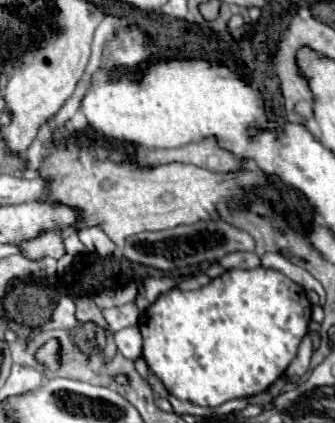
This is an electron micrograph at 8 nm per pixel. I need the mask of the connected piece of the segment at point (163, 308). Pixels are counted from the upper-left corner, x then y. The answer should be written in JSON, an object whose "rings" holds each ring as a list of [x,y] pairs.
{"rings":[[[262,266],[254,270],[226,270],[200,290],[172,288],[144,310],[138,324],[144,338],[142,358],[166,390],[180,400],[220,406],[234,398],[250,398],[268,390],[284,376],[298,352],[300,340],[308,332],[310,310],[312,304],[306,298],[306,290],[278,270]]]}

